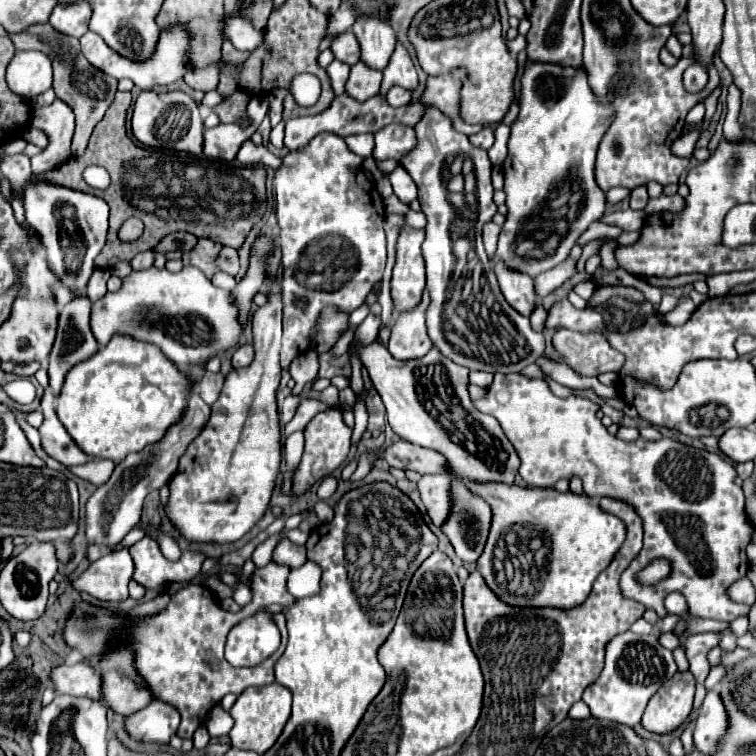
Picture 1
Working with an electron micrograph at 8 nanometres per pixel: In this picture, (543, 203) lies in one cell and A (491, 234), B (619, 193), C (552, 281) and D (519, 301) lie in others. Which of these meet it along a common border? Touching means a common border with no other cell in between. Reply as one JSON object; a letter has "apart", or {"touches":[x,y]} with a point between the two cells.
{"A":{"touches":[497,243]},"B":{"touches":[605,199]},"C":{"touches":[551,268]},"D":{"touches":[514,270]}}

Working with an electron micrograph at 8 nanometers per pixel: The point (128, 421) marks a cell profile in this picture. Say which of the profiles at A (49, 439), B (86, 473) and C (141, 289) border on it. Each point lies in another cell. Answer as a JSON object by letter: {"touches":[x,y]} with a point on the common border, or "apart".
{"A":{"touches":[67,432]},"B":{"touches":[105,458]},"C":{"touches":[144,342]}}

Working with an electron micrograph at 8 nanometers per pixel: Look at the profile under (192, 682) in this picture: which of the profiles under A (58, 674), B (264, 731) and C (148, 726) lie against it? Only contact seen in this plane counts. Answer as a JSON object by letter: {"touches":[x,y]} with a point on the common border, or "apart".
{"A":{"touches":[89,663]},"B":{"touches":[254,686]},"C":{"touches":[174,708]}}

